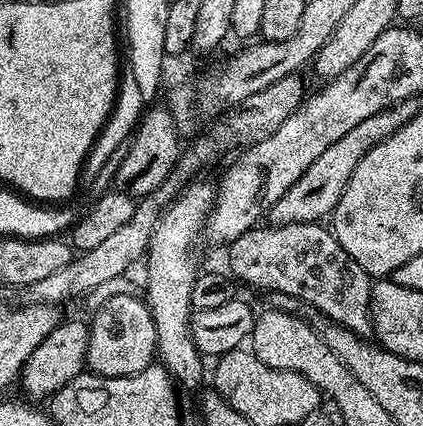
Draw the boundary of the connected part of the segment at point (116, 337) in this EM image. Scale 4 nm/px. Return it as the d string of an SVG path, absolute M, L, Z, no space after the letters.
M119 293L111 297L89 321L89 347L86 368L102 377L128 377L145 371L157 357L157 331L146 300Z

